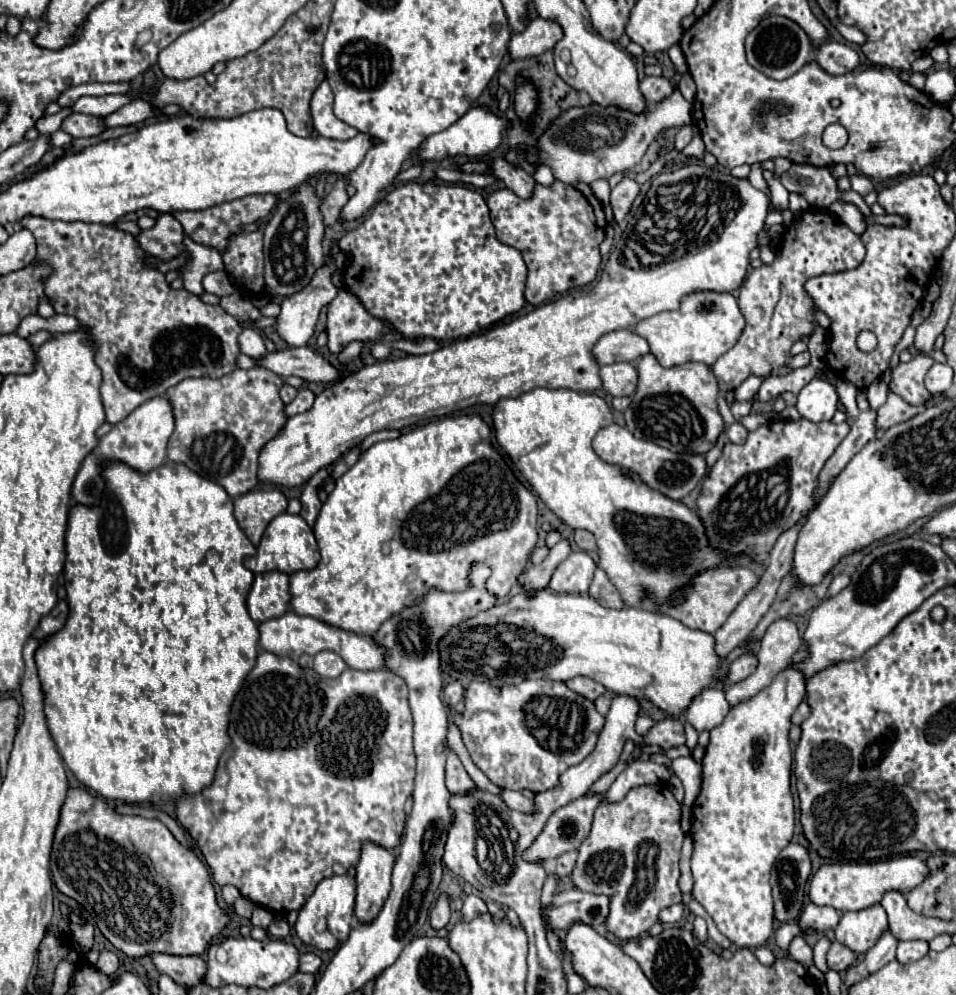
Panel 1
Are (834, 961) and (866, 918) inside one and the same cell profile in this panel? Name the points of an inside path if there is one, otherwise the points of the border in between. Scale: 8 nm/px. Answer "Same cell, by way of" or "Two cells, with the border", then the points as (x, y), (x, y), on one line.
Two cells, with the border (832, 939), (842, 943), (845, 947), (849, 947), (849, 949), (858, 953), (859, 957)

